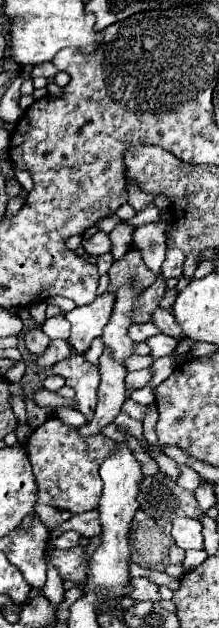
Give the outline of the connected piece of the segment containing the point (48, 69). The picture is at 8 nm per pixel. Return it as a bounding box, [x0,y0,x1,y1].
[31,63,57,77]

